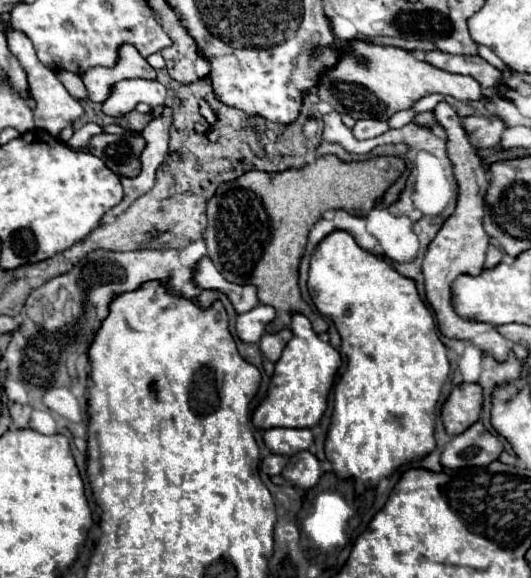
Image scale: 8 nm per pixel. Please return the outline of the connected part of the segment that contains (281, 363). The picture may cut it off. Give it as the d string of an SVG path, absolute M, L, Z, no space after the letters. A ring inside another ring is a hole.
M293 314L291 332L291 340L275 362L269 392L253 412L253 424L261 430L267 430L267 426L315 426L327 408L327 396L341 366L339 352L313 332L311 322L303 314Z

